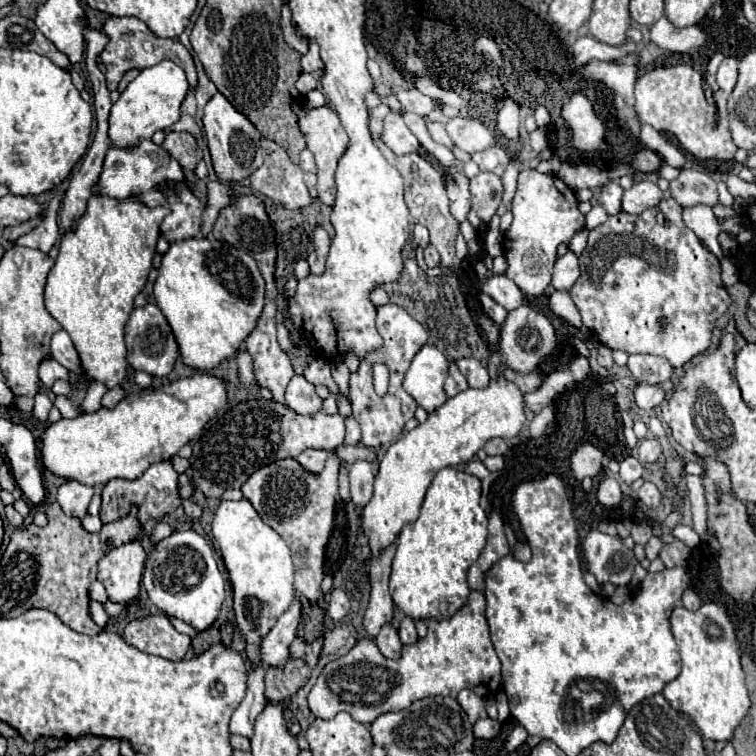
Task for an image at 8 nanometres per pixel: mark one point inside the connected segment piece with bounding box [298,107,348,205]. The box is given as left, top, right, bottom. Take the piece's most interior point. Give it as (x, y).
(326, 138)

